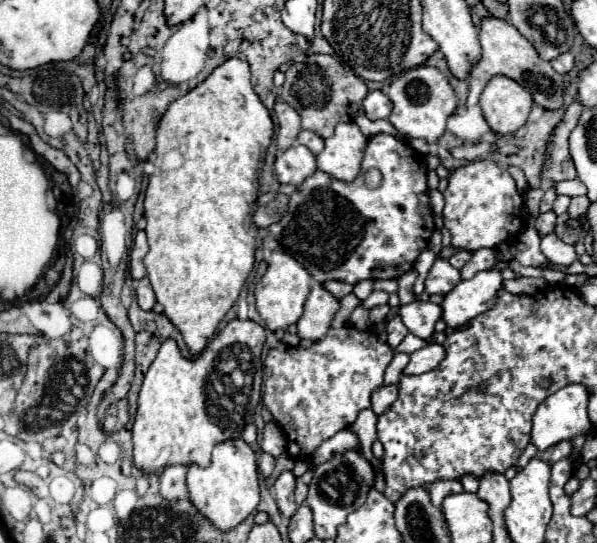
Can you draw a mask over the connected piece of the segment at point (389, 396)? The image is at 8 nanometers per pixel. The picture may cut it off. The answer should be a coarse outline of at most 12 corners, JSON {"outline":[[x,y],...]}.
{"outline":[[383,386],[373,392],[371,408],[383,414],[397,400],[397,386]]}

